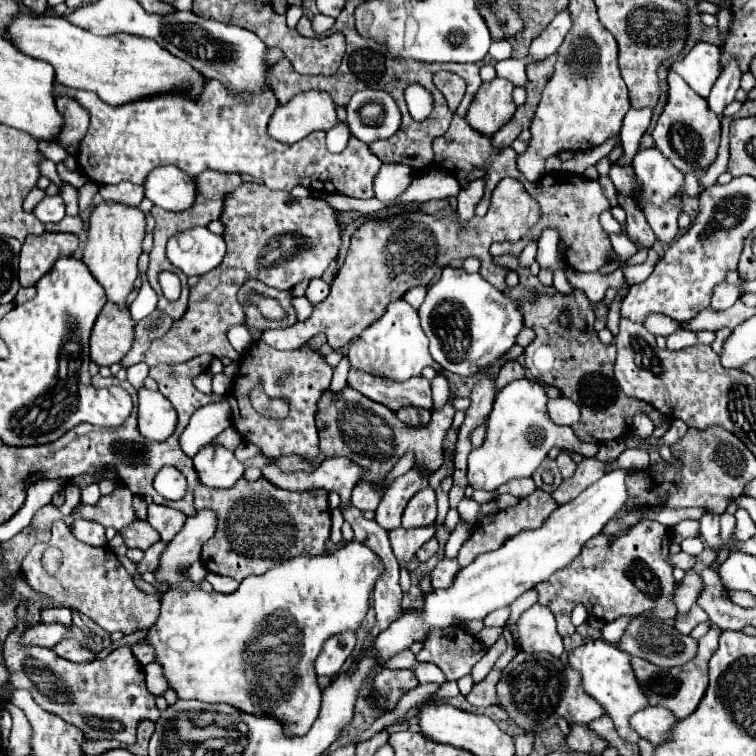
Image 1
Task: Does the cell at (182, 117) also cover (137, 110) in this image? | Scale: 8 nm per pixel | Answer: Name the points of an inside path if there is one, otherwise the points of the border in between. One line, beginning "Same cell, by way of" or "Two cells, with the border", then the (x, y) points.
Same cell, by way of (164, 115)

